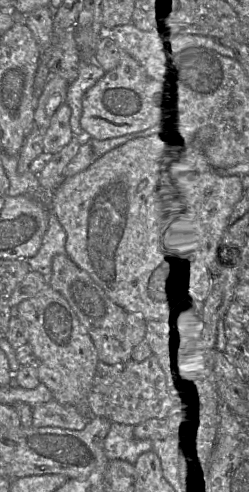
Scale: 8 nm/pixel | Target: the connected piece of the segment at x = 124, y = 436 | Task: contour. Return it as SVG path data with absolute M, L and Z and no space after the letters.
M111 423L103 441L103 450L108 460L121 459L134 464L144 452L152 450L152 440L138 440L133 434L134 426Z

